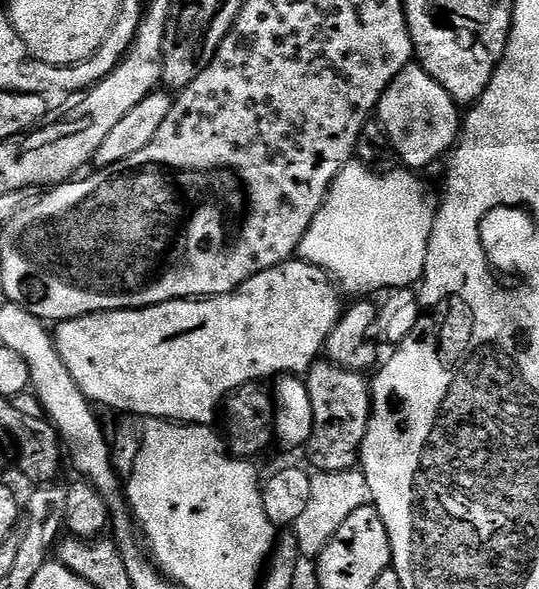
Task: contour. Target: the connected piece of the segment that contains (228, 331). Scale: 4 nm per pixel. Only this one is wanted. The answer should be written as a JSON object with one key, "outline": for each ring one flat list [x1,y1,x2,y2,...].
{"outline":[[288,260,281,266,275,266,271,270,245,280,239,285,239,289,231,294,217,294,213,298,198,300,162,302,156,306,142,306,140,310,102,310,99,314,70,318,67,322,60,322,54,327,53,341,55,347,59,349,61,360,69,368,73,380,77,380,77,388,81,388,81,392,92,404,98,404,100,407,108,406,111,410,123,410,119,412,127,416,138,416,143,420,162,418,176,423,211,426,214,423,215,409,218,406,220,409,224,399,241,389,247,382,259,382,267,380,263,378,271,377,274,379,276,376,303,376,310,371,311,365,324,353,327,337,339,323,339,316,345,309,344,303,339,303,340,291,337,286,335,291,334,285,336,286,336,283,320,266,302,260]]}

